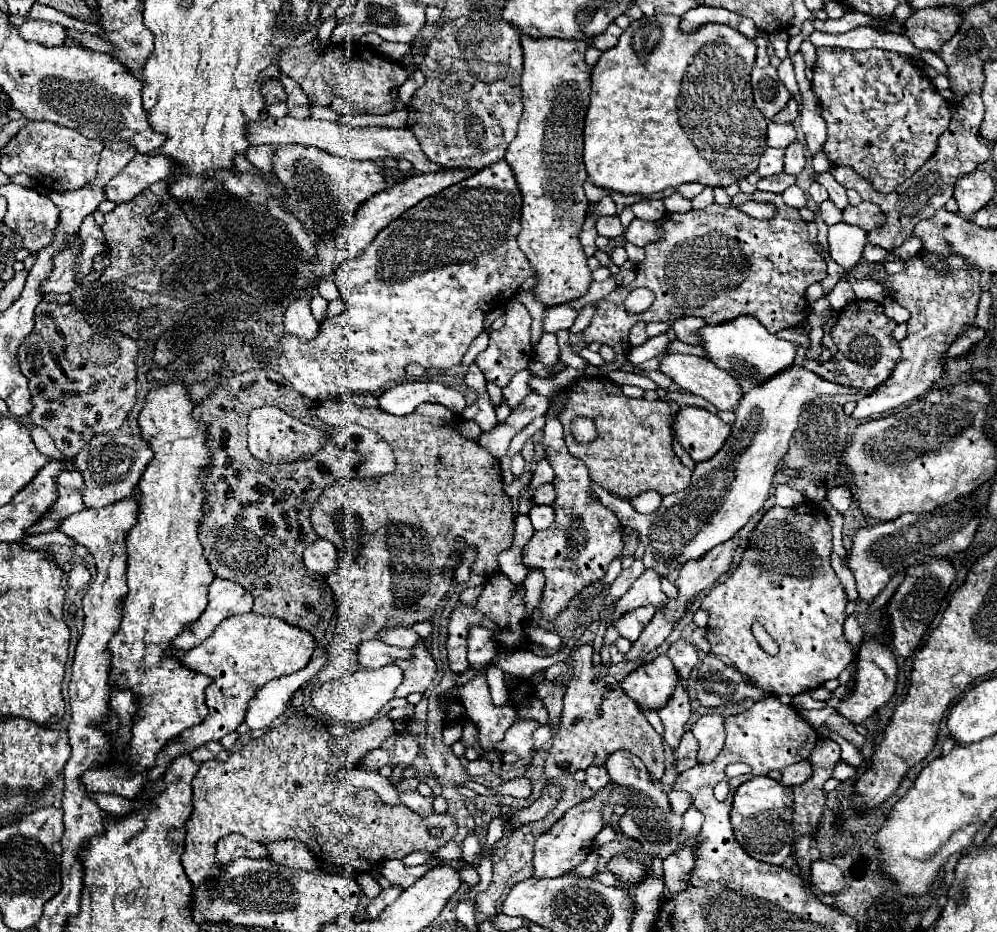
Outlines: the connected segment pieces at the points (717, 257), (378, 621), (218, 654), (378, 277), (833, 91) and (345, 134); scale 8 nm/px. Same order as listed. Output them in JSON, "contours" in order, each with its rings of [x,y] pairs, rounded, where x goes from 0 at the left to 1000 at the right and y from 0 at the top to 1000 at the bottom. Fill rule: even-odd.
{"contours":[[[[742,205],[740,209],[736,209],[734,220],[730,222],[714,218],[712,222],[704,226],[692,224],[688,229],[666,229],[666,233],[662,235],[662,244],[666,248],[666,256],[662,256],[662,261],[652,261],[650,265],[646,265],[648,278],[640,282],[638,299],[632,306],[620,308],[618,312],[610,314],[600,325],[600,334],[596,336],[594,347],[584,357],[586,368],[592,370],[600,366],[604,370],[612,370],[618,377],[618,387],[606,392],[604,400],[622,396],[630,387],[630,374],[632,374],[630,355],[638,344],[652,347],[652,344],[672,344],[672,342],[680,342],[688,338],[698,338],[698,340],[704,340],[708,347],[724,347],[740,338],[754,338],[772,357],[780,357],[782,353],[798,351],[810,340],[808,338],[810,325],[806,321],[806,314],[812,304],[824,302],[828,297],[828,280],[810,259],[810,239],[802,233],[800,224],[790,222],[784,216],[784,209],[766,207],[766,205],[756,205],[754,209],[748,209]],[[748,214],[776,218],[780,224],[778,233],[772,237],[760,237],[760,235],[750,233],[748,229],[740,224],[740,220],[746,218]],[[638,308],[648,308],[658,317],[656,325],[646,336],[630,336],[626,329],[628,317]]],[[[325,430],[321,435],[321,450],[331,456],[359,454],[381,465],[397,488],[397,505],[383,512],[339,514],[327,523],[313,544],[313,565],[323,576],[337,585],[341,591],[341,608],[329,617],[329,628],[335,634],[339,647],[337,681],[327,696],[331,703],[329,714],[317,724],[319,733],[333,731],[347,720],[357,720],[357,696],[361,688],[375,686],[385,673],[405,671],[411,673],[417,666],[429,666],[441,643],[447,638],[453,615],[445,615],[445,606],[451,593],[457,591],[457,576],[461,574],[467,585],[479,587],[475,615],[491,617],[499,613],[499,593],[510,589],[516,574],[514,542],[504,525],[502,495],[493,486],[481,480],[475,471],[467,471],[461,465],[461,450],[455,441],[449,441],[437,432],[423,432],[415,443],[397,447],[381,437],[367,439],[345,430]]],[[[245,658],[225,664],[205,690],[181,703],[181,711],[185,716],[213,726],[213,733],[207,741],[207,756],[211,765],[203,774],[203,778],[187,782],[181,791],[171,795],[162,804],[162,808],[158,808],[158,819],[152,825],[148,825],[146,832],[148,842],[154,842],[164,832],[173,814],[181,810],[191,810],[205,797],[221,795],[225,789],[237,784],[245,776],[249,752],[257,746],[257,739],[263,739],[269,731],[277,726],[291,724],[307,716],[315,696],[317,690],[309,677],[291,673],[287,666],[277,662]]],[[[504,173],[411,222],[401,235],[385,244],[361,276],[337,286],[335,302],[341,310],[345,334],[335,342],[325,342],[315,364],[303,366],[285,357],[279,366],[283,381],[275,398],[285,402],[301,424],[325,430],[329,426],[339,428],[341,424],[379,420],[391,411],[405,409],[409,389],[421,389],[427,396],[461,392],[471,368],[485,355],[487,332],[491,334],[495,327],[516,319],[522,306],[536,295],[528,280],[530,276],[518,261],[522,220],[516,186]]],[[[822,50],[820,65],[816,70],[816,87],[814,95],[818,104],[824,108],[824,123],[830,134],[830,149],[826,153],[826,162],[832,173],[839,177],[853,177],[865,190],[873,192],[875,198],[885,205],[897,205],[911,188],[915,188],[927,171],[939,162],[941,145],[951,136],[953,121],[931,85],[931,80],[913,70],[909,59],[887,55],[887,53],[871,53],[871,55],[855,55],[855,53],[835,53]]],[[[267,126],[265,130],[253,130],[249,132],[247,138],[247,149],[251,156],[281,156],[281,153],[301,153],[301,156],[315,156],[321,158],[333,166],[345,168],[345,171],[409,171],[417,186],[439,186],[445,183],[445,179],[437,179],[437,175],[431,175],[431,171],[427,171],[425,162],[421,162],[421,153],[419,149],[413,145],[411,138],[385,138],[385,136],[369,136],[369,138],[361,138],[361,136],[347,136],[335,130],[319,130],[319,128],[295,128],[295,126]]]]}

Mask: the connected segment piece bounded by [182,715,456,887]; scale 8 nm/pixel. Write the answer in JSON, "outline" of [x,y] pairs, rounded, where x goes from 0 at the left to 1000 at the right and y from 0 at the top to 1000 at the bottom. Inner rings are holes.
{"outline":[[[295,767],[295,769],[291,769],[287,776],[279,778],[277,782],[273,782],[271,786],[267,786],[267,789],[263,789],[263,791],[259,791],[259,793],[253,793],[249,799],[243,802],[243,806],[233,808],[233,810],[229,812],[229,817],[211,814],[211,817],[203,819],[203,821],[201,821],[201,827],[197,829],[197,834],[195,834],[195,838],[193,838],[193,847],[195,847],[195,859],[193,859],[193,862],[195,862],[195,870],[193,870],[191,881],[187,883],[187,900],[185,900],[185,917],[183,917],[183,930],[185,930],[187,939],[189,939],[189,943],[193,945],[193,950],[199,952],[199,950],[203,950],[205,945],[209,945],[209,943],[213,943],[215,939],[221,937],[219,924],[217,924],[217,920],[215,920],[215,909],[217,909],[217,902],[223,900],[223,898],[229,896],[229,894],[241,894],[241,896],[245,896],[245,898],[251,898],[253,902],[299,900],[299,902],[307,905],[307,907],[311,909],[311,913],[313,913],[321,924],[337,926],[337,928],[341,928],[341,930],[345,930],[345,932],[349,932],[349,935],[355,935],[355,937],[367,937],[367,935],[375,932],[379,926],[383,926],[383,924],[387,924],[387,922],[405,922],[405,920],[407,920],[409,915],[413,915],[413,913],[439,913],[443,907],[447,907],[449,902],[453,902],[455,896],[457,896],[457,881],[455,881],[449,872],[445,872],[445,874],[437,874],[437,872],[435,872],[435,874],[431,874],[429,879],[423,879],[421,874],[417,874],[415,870],[411,870],[411,868],[405,866],[405,864],[403,864],[403,866],[385,864],[385,862],[379,857],[379,853],[373,848],[353,844],[351,840],[337,836],[337,832],[335,832],[337,825],[355,825],[355,823],[359,821],[361,812],[371,806],[371,793],[373,793],[373,802],[375,802],[375,789],[373,789],[373,791],[369,789],[369,797],[361,797],[361,784],[353,784],[353,786],[349,786],[349,789],[345,789],[345,791],[331,791],[331,789],[327,786],[327,778],[325,778],[321,771],[311,771],[311,769]],[[353,786],[359,786],[359,797],[351,797],[351,789],[353,789]],[[433,887],[439,887],[439,889],[443,892],[441,900],[433,900],[433,896],[431,896],[431,889],[433,889]]]}

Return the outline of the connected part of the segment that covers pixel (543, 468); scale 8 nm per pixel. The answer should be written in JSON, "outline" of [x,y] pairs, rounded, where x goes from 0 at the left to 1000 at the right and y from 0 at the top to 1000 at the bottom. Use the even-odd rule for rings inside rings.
{"outline":[[[546,488],[542,495],[538,495],[538,501],[536,501],[536,508],[534,508],[534,516],[530,520],[530,527],[532,527],[532,542],[536,542],[534,533],[536,533],[536,527],[546,520],[546,518],[554,518],[556,516],[556,503],[552,499],[552,492]]]}

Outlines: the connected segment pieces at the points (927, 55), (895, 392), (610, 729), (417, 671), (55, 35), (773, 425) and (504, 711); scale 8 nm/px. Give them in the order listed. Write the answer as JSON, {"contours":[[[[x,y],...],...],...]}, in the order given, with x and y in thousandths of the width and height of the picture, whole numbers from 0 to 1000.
{"contours":[[[[925,53],[925,55],[923,55],[923,63],[925,63],[929,70],[937,72],[941,78],[947,78],[947,80],[949,80],[949,70],[947,70],[947,65],[943,63],[941,57],[937,57],[937,55],[933,55],[933,53]]],[[[919,274],[909,280],[909,291],[905,293],[891,295],[889,289],[881,289],[879,302],[881,304],[893,302],[895,321],[913,334],[911,359],[903,366],[905,383],[899,389],[893,407],[859,432],[859,439],[855,443],[857,450],[861,452],[877,450],[907,432],[913,432],[929,424],[947,405],[947,381],[951,379],[951,372],[955,370],[961,355],[977,347],[979,327],[983,321],[983,308],[981,308],[983,293],[979,289],[969,286],[967,278],[959,274],[951,278],[951,286],[955,289],[955,295],[941,297],[937,293],[937,286],[931,286],[923,278],[923,274]]],[[[586,690],[576,696],[576,724],[566,746],[566,765],[562,782],[556,786],[554,802],[548,812],[548,836],[588,825],[590,821],[606,821],[606,814],[620,806],[630,804],[640,810],[658,838],[666,832],[666,808],[662,802],[662,789],[648,774],[638,754],[624,741],[622,733],[614,724],[598,722],[594,714],[594,690]]],[[[421,686],[421,690],[411,696],[411,701],[411,707],[395,709],[405,720],[405,733],[401,733],[401,737],[397,739],[397,748],[409,748],[411,744],[427,741],[437,726],[437,711],[425,686]]],[[[26,23],[20,31],[20,38],[28,44],[36,44],[44,50],[54,50],[54,48],[62,48],[64,40],[66,40],[66,31],[58,25],[52,23]]],[[[794,392],[790,398],[770,407],[766,415],[750,420],[738,439],[738,454],[734,456],[734,465],[724,482],[714,492],[698,497],[694,518],[682,529],[664,533],[664,542],[652,553],[640,550],[630,535],[616,533],[602,520],[596,527],[602,540],[614,546],[626,565],[640,568],[642,580],[648,585],[646,606],[656,608],[668,619],[676,611],[682,611],[690,600],[700,600],[714,587],[734,578],[738,570],[764,546],[774,523],[778,497],[788,488],[794,465],[800,458],[804,435],[826,422],[851,424],[859,422],[859,417],[837,413],[808,394]]],[[[485,722],[461,737],[461,750],[469,763],[473,776],[479,778],[480,797],[487,806],[499,806],[497,795],[506,791],[506,784],[516,776],[518,761],[512,756],[495,756]]]]}

